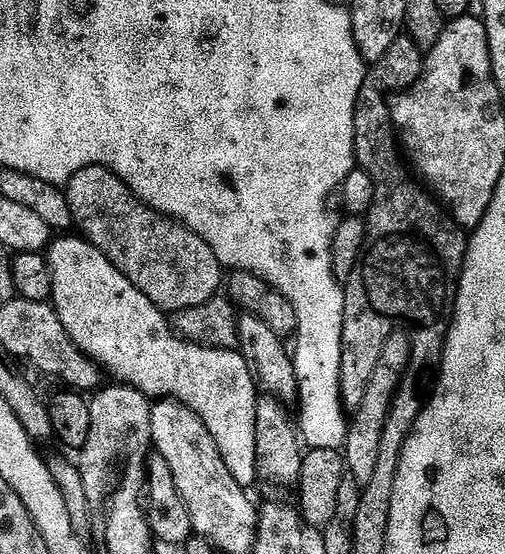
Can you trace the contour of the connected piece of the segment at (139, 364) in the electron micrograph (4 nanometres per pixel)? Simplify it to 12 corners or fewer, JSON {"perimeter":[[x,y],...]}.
{"perimeter":[[83,237],[45,258],[71,340],[116,380],[190,407],[244,489],[257,379],[188,343]]}

